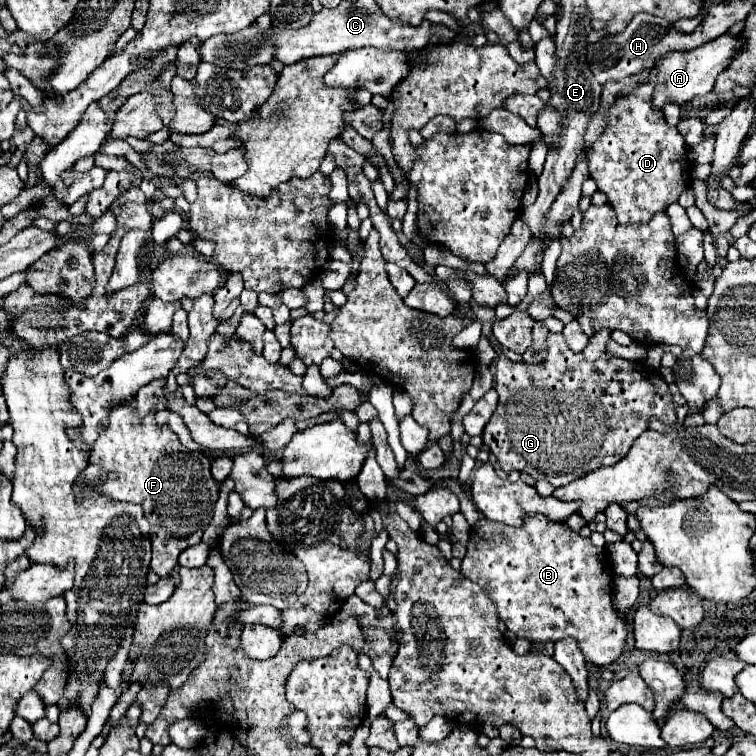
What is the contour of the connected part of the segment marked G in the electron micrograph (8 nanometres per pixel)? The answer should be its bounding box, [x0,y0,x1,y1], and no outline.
[483,330,675,486]

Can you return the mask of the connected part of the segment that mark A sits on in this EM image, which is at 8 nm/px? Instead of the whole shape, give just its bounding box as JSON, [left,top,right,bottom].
[643,32,743,108]

